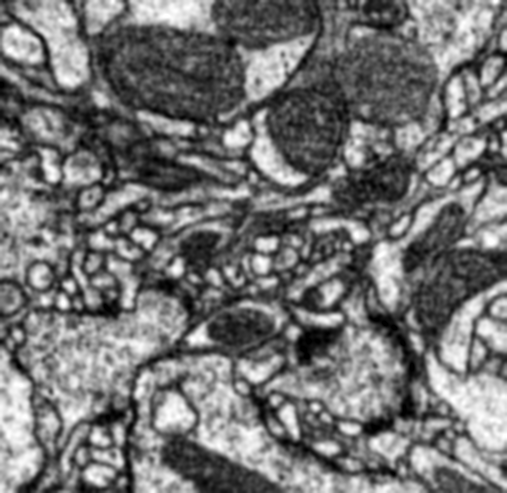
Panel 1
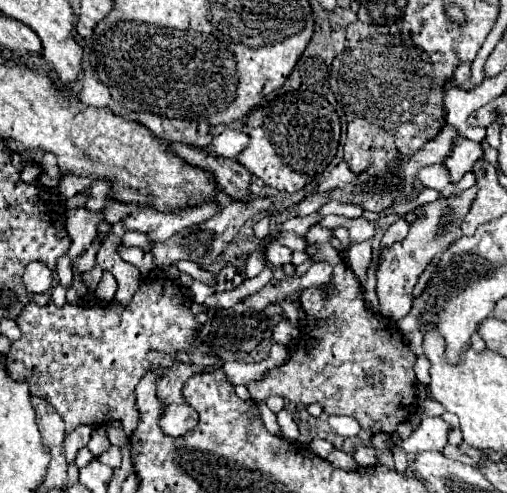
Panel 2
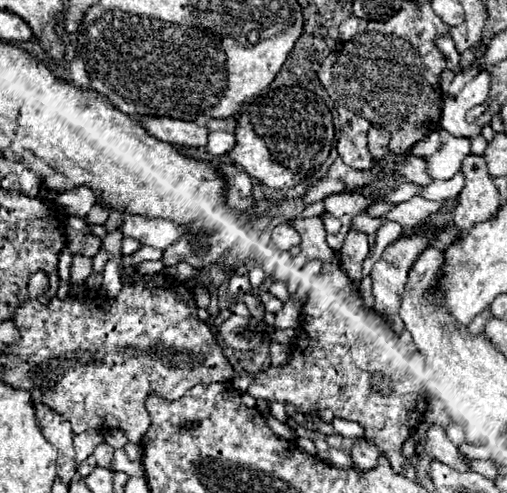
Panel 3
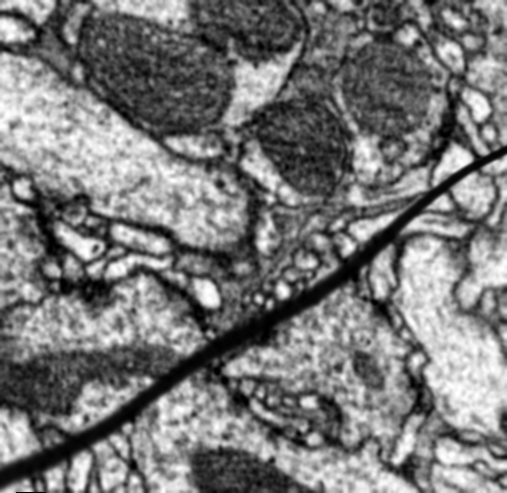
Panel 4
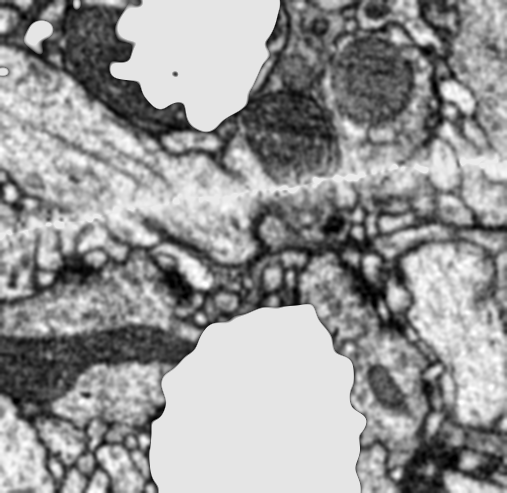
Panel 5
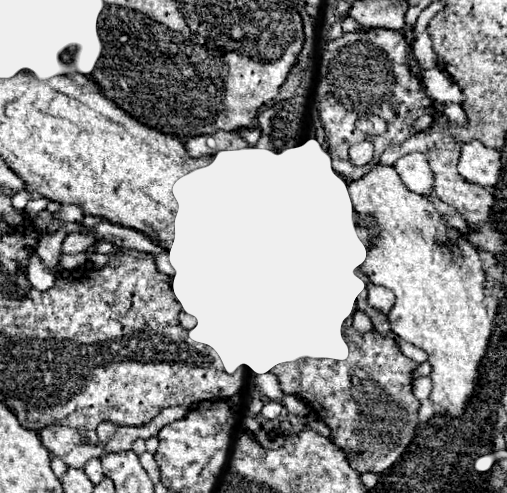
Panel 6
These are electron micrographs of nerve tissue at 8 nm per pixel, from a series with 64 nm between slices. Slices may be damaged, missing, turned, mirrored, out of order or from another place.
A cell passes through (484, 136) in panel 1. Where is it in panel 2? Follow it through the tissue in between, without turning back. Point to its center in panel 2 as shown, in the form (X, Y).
(466, 153)

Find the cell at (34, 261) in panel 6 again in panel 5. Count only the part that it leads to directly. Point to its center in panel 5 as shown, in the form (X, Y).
(44, 279)

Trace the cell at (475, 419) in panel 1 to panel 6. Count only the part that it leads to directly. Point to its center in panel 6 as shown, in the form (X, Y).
(438, 280)

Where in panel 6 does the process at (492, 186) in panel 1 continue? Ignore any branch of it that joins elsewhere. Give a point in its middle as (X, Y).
(474, 203)

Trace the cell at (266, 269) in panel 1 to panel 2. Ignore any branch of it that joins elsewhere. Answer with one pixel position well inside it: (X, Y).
(256, 264)

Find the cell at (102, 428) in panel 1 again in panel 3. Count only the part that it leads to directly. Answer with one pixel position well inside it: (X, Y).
(104, 454)

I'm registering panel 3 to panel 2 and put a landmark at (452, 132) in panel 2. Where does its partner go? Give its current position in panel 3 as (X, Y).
(446, 128)

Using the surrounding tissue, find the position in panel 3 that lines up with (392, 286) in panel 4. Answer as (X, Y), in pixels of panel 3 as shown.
(395, 296)

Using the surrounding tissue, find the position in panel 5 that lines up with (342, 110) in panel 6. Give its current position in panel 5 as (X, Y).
(353, 116)

